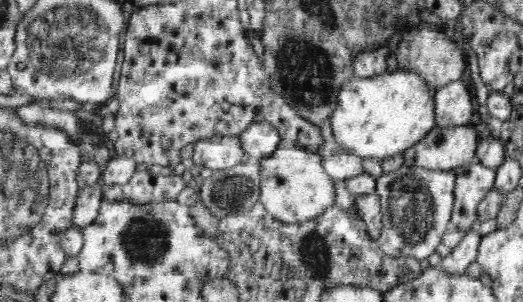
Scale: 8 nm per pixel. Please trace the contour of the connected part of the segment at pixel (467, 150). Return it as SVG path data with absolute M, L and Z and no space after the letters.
M435 127L420 142L403 151L402 166L454 170L475 161L477 133L470 127Z

